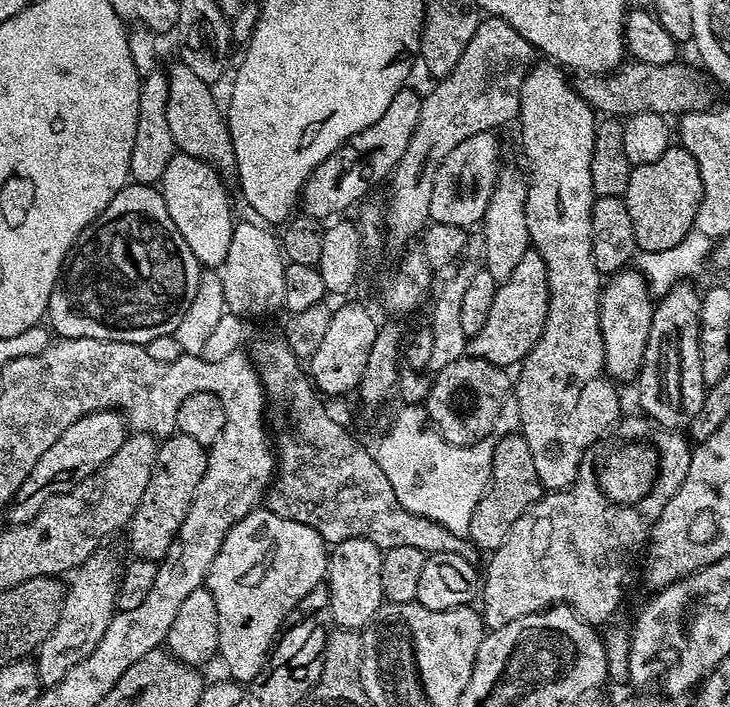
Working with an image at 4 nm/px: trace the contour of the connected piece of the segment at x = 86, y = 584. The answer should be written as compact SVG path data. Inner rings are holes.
M109 546L97 548L86 562L75 569L70 583L64 594L64 605L62 614L58 614L58 626L50 630L50 634L40 643L34 659L38 666L40 683L51 686L62 682L74 666L78 666L102 642L102 634L110 626L113 615L116 612L116 591L120 585L120 574L122 571L122 559ZM76 576L76 577L75 577Z

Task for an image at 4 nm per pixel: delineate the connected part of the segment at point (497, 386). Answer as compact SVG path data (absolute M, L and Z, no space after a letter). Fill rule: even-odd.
M461 358L432 376L432 389L426 401L426 415L436 433L447 444L476 444L495 429L504 401L510 396L510 376L496 364L475 358Z

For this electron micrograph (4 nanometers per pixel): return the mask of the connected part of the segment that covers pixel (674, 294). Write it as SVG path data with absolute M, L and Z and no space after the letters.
M679 282L668 289L655 301L650 322L650 334L644 351L644 363L634 381L636 392L640 395L639 411L662 428L683 429L698 414L706 385L702 378L702 358L700 357L700 297L688 282Z

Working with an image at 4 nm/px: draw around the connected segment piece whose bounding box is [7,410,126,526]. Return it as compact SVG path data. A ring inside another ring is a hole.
M115 410L91 412L78 418L78 422L74 422L74 426L70 426L70 430L66 430L66 434L62 434L62 438L58 438L58 442L54 442L54 446L50 446L50 450L46 450L42 458L38 458L34 470L30 470L26 482L22 482L15 500L7 509L7 523L15 526L33 520L47 500L78 486L78 482L97 472L110 458L114 458L125 438L125 417Z

